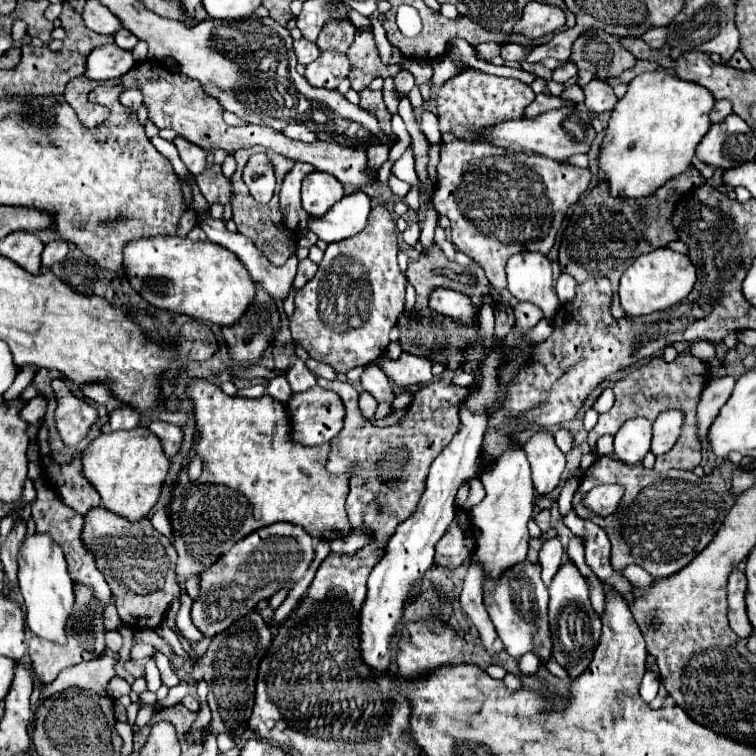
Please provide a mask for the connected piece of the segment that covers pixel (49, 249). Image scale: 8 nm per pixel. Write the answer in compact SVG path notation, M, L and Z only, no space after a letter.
M54 239L50 241L46 247L44 247L44 253L42 253L42 271L48 271L50 265L62 261L68 253L68 243L62 241L62 239Z

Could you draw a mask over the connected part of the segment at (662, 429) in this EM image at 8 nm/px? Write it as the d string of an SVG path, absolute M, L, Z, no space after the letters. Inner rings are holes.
M664 411L654 421L654 437L652 437L652 453L664 455L668 453L680 437L680 429L684 423L682 411Z

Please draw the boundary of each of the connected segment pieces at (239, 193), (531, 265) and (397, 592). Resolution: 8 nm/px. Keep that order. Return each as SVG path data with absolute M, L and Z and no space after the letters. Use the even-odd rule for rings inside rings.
M242 149L242 151L236 151L234 157L236 157L236 173L232 175L232 187L234 187L234 193L236 193L236 199L232 201L232 211L234 211L234 223L238 227L238 231L246 237L252 239L252 243L256 243L258 249L262 249L262 253L268 257L268 261L272 265L284 265L288 257L292 257L296 253L296 241L298 241L298 235L292 233L290 229L286 229L286 225L282 223L282 213L280 213L280 203L278 203L278 191L274 193L272 201L268 205L262 205L262 203L256 203L254 197L250 195L250 191L246 189L242 177L240 177L240 169L244 169L248 157L254 153L256 149Z
M518 253L512 255L508 265L508 291L518 301L530 301L544 311L546 319L552 319L560 301L552 289L552 267L542 253Z
M478 337L478 343L474 347L468 347L466 363L462 365L462 369L468 373L474 373L474 369L478 367L482 371L478 391L472 393L464 401L460 411L462 425L458 433L454 435L450 445L434 459L428 481L426 481L426 491L418 503L418 509L414 511L412 517L408 517L404 523L398 525L396 533L388 541L384 557L376 563L376 567L372 569L368 577L368 595L360 611L360 659L374 673L384 675L390 665L392 641L404 611L404 603L408 599L408 591L416 583L416 579L420 579L422 573L434 565L434 547L438 539L446 533L446 529L450 527L456 515L454 499L456 499L458 487L480 475L480 467L478 467L480 447L482 447L484 431L488 425L488 415L490 415L488 411L496 403L496 397L498 397L498 367L504 365L504 359L506 355L498 347L488 357L484 357L482 337Z

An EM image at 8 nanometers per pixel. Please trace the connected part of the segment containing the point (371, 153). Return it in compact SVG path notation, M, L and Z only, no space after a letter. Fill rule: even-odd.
M370 145L368 147L368 161L370 161L370 169L376 171L382 163L388 161L388 153L390 153L390 147L388 145Z

